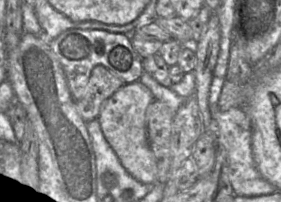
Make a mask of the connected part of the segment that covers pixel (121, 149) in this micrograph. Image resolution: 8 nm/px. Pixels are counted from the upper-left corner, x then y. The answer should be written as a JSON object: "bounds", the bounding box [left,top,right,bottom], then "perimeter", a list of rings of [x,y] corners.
{"bounds":[98,81,158,184],"perimeter":[[[140,81],[124,84],[105,101],[98,117],[104,136],[122,165],[144,184],[158,183],[156,158],[147,135],[147,111],[154,101],[151,90]]]}

